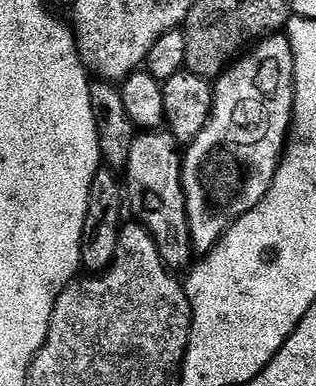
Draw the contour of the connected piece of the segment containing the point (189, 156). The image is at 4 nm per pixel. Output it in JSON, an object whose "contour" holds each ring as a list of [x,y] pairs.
{"contour":[[[275,35],[257,42],[213,82],[213,87],[212,115],[204,131],[185,146],[182,159],[182,186],[186,196],[190,241],[202,255],[209,254],[234,222],[262,202],[276,179],[276,171],[282,166],[294,120],[294,56],[289,37]]]}

